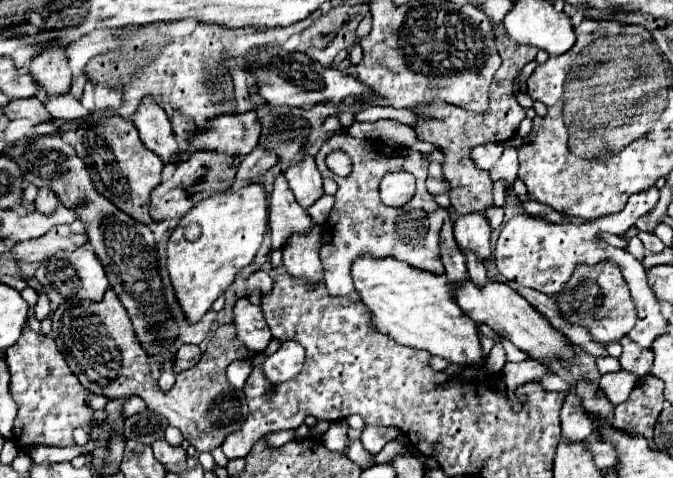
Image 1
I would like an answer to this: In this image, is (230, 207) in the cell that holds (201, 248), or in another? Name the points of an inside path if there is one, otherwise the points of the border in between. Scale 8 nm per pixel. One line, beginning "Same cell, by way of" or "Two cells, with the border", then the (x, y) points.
Same cell, by way of (214, 242)

